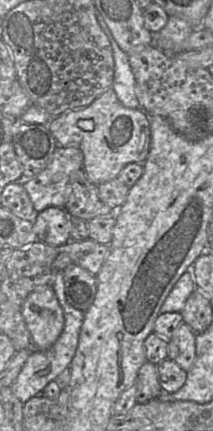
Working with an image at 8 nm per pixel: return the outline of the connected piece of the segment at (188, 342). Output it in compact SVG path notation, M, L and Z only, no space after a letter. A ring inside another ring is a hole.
M182 323L168 339L168 359L176 362L186 372L196 357L196 333Z

